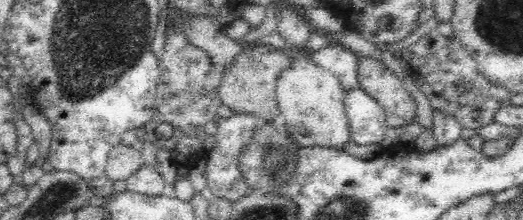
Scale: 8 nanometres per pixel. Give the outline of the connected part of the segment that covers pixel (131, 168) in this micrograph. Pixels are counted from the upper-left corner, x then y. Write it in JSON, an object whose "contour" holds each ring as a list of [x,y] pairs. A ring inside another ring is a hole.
{"contour":[[[120,143],[110,149],[105,174],[114,181],[122,181],[136,173],[142,165],[141,150]]]}

